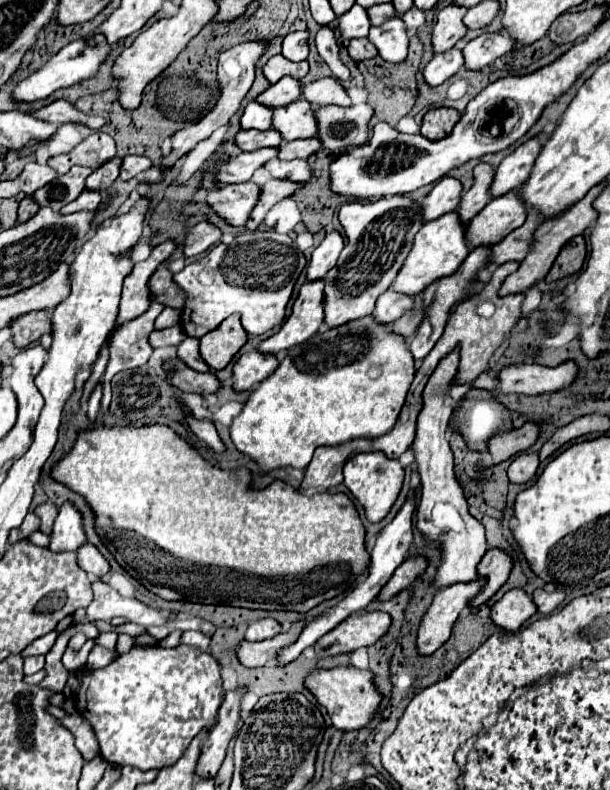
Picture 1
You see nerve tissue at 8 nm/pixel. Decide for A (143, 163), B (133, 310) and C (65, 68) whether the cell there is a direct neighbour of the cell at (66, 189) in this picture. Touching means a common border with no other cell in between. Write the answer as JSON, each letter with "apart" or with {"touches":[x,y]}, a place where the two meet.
{"A":"apart","B":"apart","C":"apart"}

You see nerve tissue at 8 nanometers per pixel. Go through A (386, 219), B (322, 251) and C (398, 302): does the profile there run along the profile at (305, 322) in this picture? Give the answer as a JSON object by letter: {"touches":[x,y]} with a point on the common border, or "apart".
{"A":{"touches":[322,300]},"B":{"touches":[314,281]},"C":"apart"}

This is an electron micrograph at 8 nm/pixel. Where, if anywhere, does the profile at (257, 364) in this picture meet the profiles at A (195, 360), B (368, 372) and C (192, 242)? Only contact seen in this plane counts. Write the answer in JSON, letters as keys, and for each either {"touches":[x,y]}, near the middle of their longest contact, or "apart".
{"A":"apart","B":{"touches":[267,374]},"C":"apart"}

